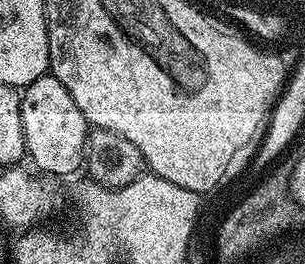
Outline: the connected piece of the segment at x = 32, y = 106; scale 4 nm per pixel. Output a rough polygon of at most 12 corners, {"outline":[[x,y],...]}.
{"outline":[[51,73],[22,87],[26,157],[47,176],[84,165],[89,123]]}

